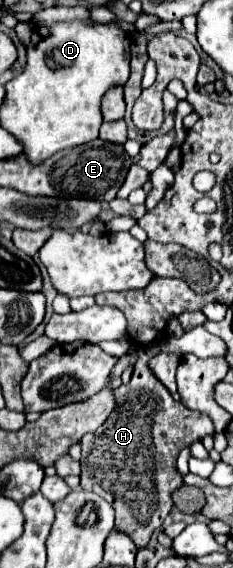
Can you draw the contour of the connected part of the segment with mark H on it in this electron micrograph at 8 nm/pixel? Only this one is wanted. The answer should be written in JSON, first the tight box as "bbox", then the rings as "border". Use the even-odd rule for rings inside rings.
{"bbox":[80,342,214,548],"border":[[[152,342],[148,346],[138,348],[138,360],[134,364],[132,380],[120,386],[114,392],[114,410],[108,420],[100,426],[100,430],[82,436],[82,472],[80,472],[80,486],[94,490],[104,500],[112,502],[116,510],[116,528],[130,534],[138,548],[146,546],[152,532],[162,526],[164,518],[172,508],[172,492],[182,486],[182,476],[176,472],[176,456],[178,452],[192,444],[194,440],[204,438],[206,434],[214,434],[214,424],[208,414],[196,412],[186,408],[182,402],[176,402],[168,388],[152,374],[148,360],[160,352],[160,344]]]}

